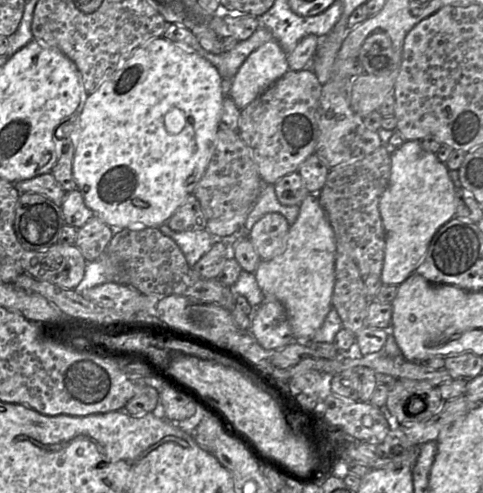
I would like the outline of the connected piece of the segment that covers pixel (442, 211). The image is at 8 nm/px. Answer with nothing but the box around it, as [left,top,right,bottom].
[379,141,456,285]

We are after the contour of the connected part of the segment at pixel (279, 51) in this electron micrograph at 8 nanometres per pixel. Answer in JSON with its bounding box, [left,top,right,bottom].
[227,39,289,109]

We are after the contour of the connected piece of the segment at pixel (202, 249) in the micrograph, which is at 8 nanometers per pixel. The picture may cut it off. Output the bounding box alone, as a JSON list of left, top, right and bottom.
[158,225,215,267]

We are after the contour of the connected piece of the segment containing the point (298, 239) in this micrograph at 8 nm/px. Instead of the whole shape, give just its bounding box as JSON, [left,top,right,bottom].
[254,194,336,342]

